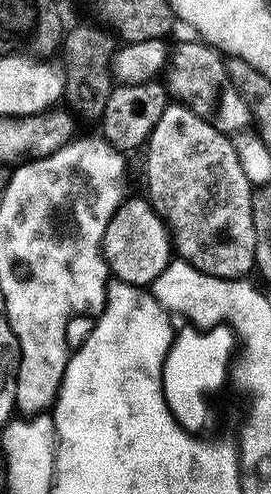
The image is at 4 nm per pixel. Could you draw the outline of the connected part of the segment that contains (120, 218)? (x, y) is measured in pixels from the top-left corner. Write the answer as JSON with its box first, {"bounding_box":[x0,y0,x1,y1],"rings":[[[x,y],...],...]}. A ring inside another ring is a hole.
{"bounding_box":[102,198,172,289],"rings":[[[123,198],[122,204],[118,206],[116,213],[112,213],[108,221],[108,229],[104,229],[102,255],[106,259],[109,274],[117,282],[143,289],[149,288],[170,264],[172,258],[170,228],[154,212],[149,199]]]}

